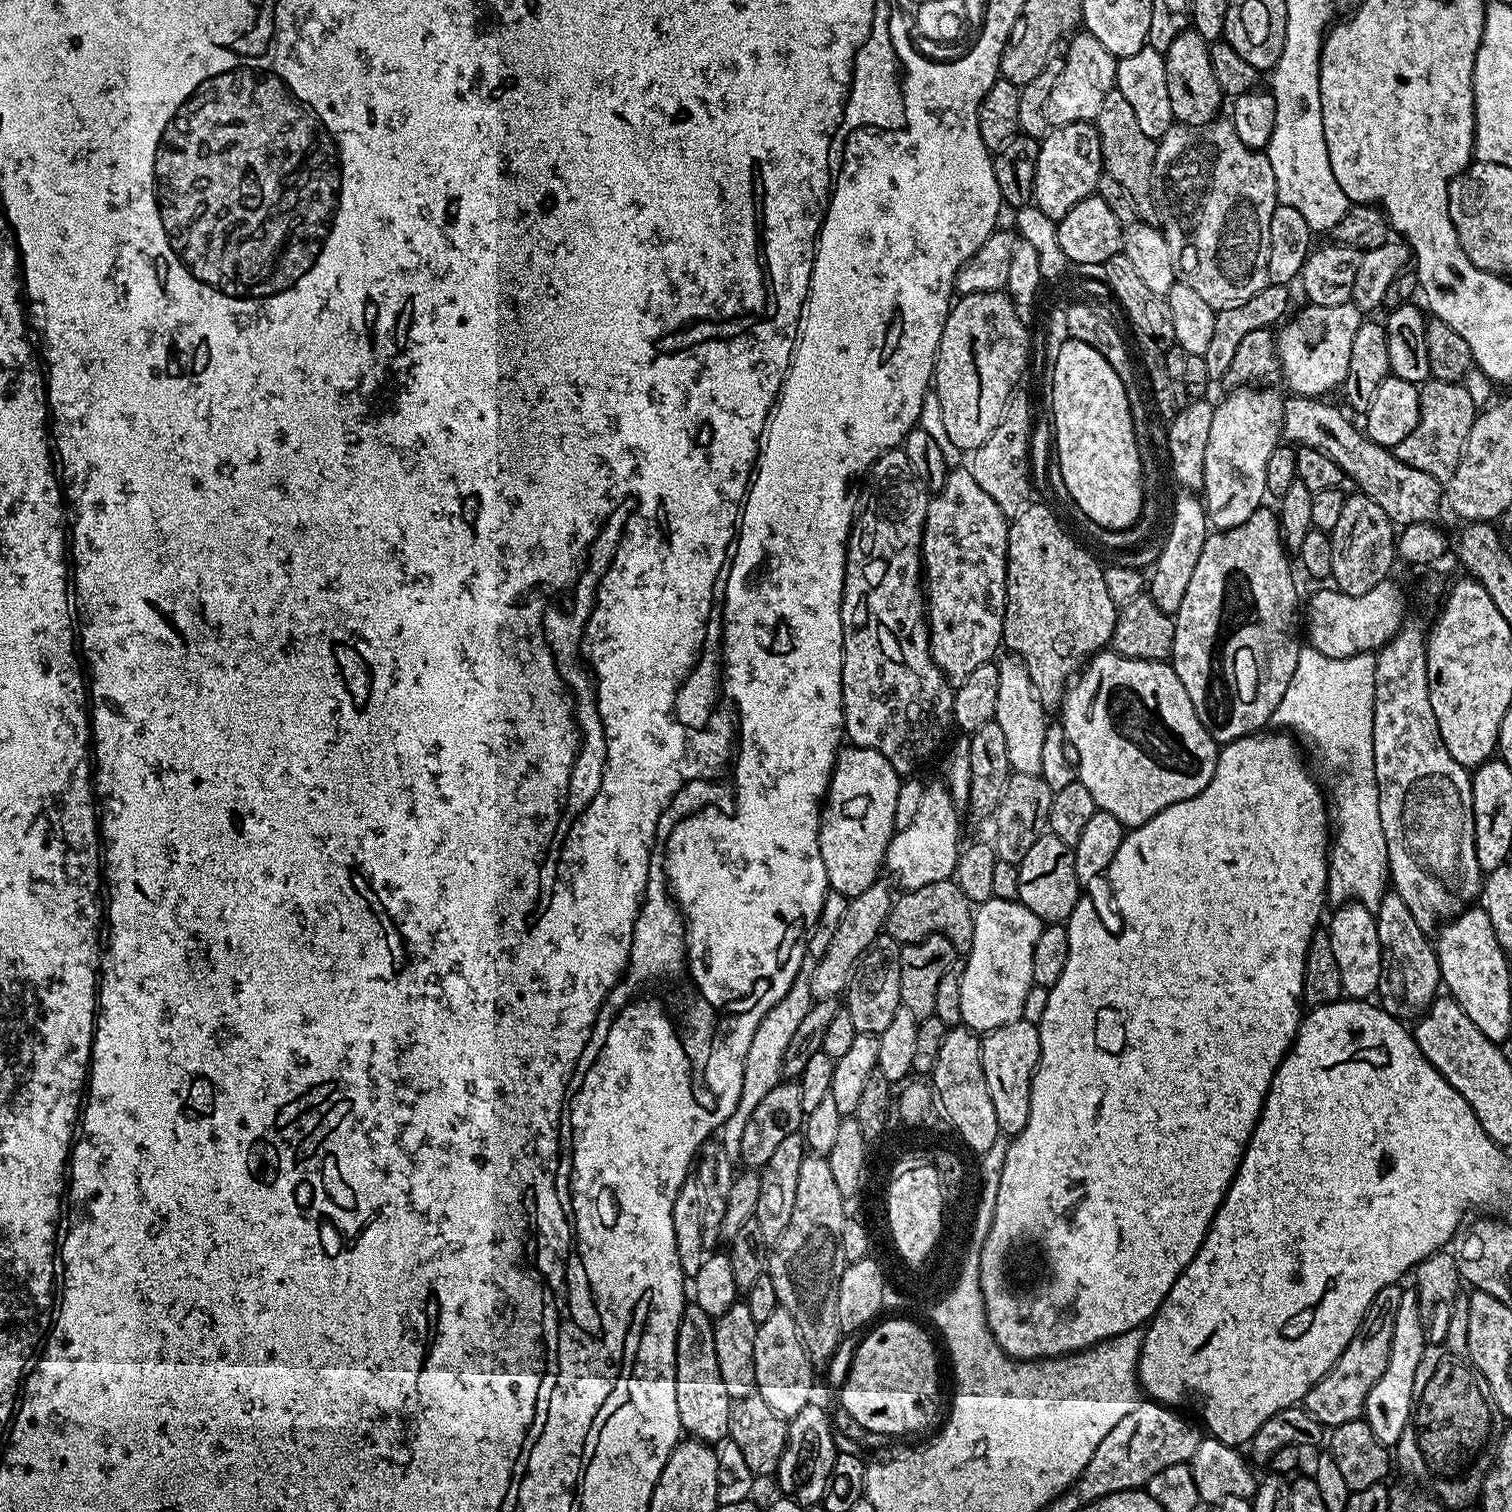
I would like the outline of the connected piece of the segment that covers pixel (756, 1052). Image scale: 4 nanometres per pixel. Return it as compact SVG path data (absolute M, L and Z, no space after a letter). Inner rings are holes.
M806 958L782 1002L778 1002L758 1022L758 1030L754 1030L754 1038L750 1042L750 1050L746 1050L746 1066L742 1070L742 1094L738 1098L738 1106L734 1106L734 1114L726 1118L726 1122L720 1129L718 1136L726 1150L726 1154L731 1160L737 1161L741 1154L742 1135L746 1127L746 1122L753 1117L754 1110L762 1098L773 1090L776 1084L782 1080L780 1071L782 1070L782 1058L786 1058L786 1046L790 1046L790 1038L794 1030L798 1030L802 1018L813 1006L812 991L810 990L810 978L814 978L816 961Z

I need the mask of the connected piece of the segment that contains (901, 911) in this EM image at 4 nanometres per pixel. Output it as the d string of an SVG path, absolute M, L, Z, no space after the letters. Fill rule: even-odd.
M955 879L930 882L930 886L918 886L901 891L895 897L884 932L901 946L917 944L927 936L944 936L956 948L957 953L967 953L974 938L974 905L962 894Z

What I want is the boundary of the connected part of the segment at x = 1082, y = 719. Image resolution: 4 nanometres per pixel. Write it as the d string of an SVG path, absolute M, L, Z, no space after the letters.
M1101 650L1069 683L1062 701L1064 732L1078 765L1078 779L1090 790L1097 809L1114 814L1129 829L1150 822L1162 810L1194 798L1214 778L1218 743L1198 722L1196 707L1171 663L1135 660Z

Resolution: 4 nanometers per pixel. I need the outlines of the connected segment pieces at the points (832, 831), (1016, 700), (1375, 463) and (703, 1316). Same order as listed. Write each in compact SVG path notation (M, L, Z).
M844 746L836 753L832 780L828 783L828 794L820 814L820 849L824 851L822 863L826 866L826 878L831 891L851 898L881 879L880 868L882 872L885 867L884 855L896 832L894 805L898 802L901 783L901 773L896 772L894 766L890 766L890 762L886 762L878 750Z
M1011 654L1005 657L1005 660L999 661L996 721L998 726L1002 726L1002 735L1006 737L1006 758L1010 758L1013 772L1038 776L1042 770L1042 742L1046 739L1050 723L1049 717L1044 717L1046 705L1040 699L1034 682L1028 677L1024 663Z
M1295 394L1289 395L1289 397L1284 400L1282 436L1285 441L1296 446L1322 450L1322 454L1334 458L1334 462L1338 462L1338 466L1343 470L1345 477L1349 481L1353 480L1360 487L1357 489L1363 495L1369 496L1374 502L1378 502L1378 506L1382 506L1382 510L1386 510L1386 518L1390 518L1393 525L1426 524L1433 523L1437 519L1440 504L1442 508L1444 486L1441 481L1438 482L1434 475L1428 473L1424 468L1415 468L1414 465L1407 464L1407 462L1412 463L1407 459L1404 459L1405 461L1399 460L1393 449L1383 448L1382 445L1368 439L1367 435L1361 429L1359 432L1334 405L1324 404L1328 402L1323 399Z
M694 1302L685 1303L684 1313L678 1322L676 1335L676 1393L678 1394L678 1418L681 1429L691 1439L702 1440L705 1444L719 1445L720 1441L729 1435L732 1397L726 1394L726 1386L722 1382L722 1374L718 1370L718 1357L714 1350L714 1317L706 1314L702 1306Z

